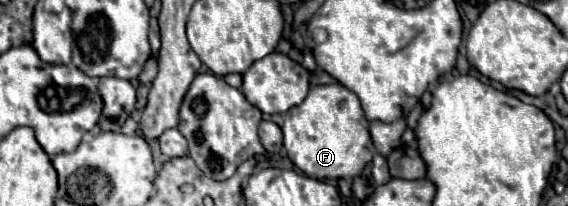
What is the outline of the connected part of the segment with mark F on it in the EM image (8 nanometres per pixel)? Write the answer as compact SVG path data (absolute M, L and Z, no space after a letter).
M314 85L308 97L284 113L284 149L304 175L314 179L354 179L372 161L376 149L358 97L344 85Z

